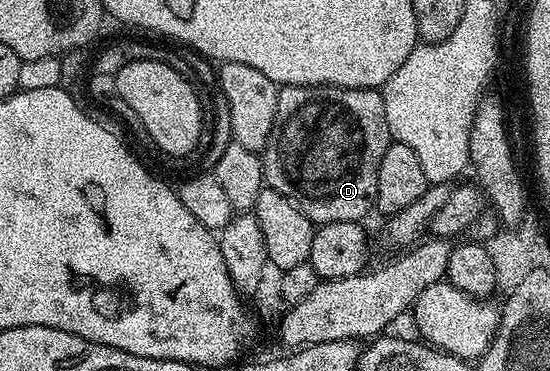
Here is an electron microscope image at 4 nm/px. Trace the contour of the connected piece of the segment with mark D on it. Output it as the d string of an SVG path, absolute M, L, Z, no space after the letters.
M287 84L278 89L276 118L262 157L265 187L284 194L311 224L365 221L375 207L380 158L392 142L384 114L384 98L376 88L332 88L321 84Z

